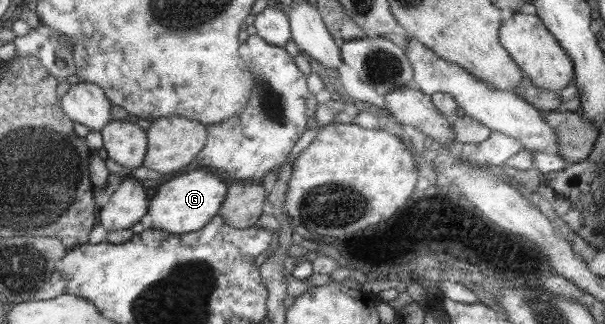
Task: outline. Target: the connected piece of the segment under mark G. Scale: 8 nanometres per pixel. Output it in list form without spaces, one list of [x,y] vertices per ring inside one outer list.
[[[189,171],[181,177],[162,183],[149,200],[146,214],[149,214],[153,228],[172,234],[196,232],[208,224],[213,216],[218,215],[226,193],[228,187],[217,175],[209,171]]]

